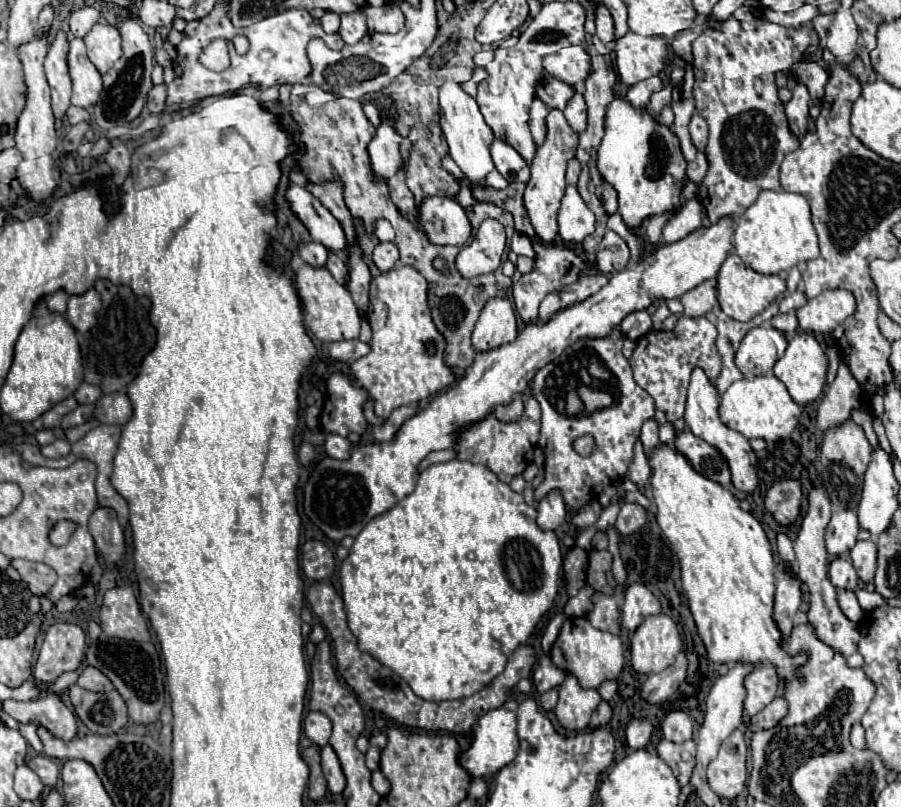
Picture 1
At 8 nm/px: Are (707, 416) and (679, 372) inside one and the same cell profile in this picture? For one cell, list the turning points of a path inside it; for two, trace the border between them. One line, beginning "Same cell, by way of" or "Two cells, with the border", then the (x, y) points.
Two cells, with the border (683, 418), (687, 401), (687, 386), (689, 385), (692, 371), (696, 367), (701, 367), (710, 378), (710, 381), (715, 382)

